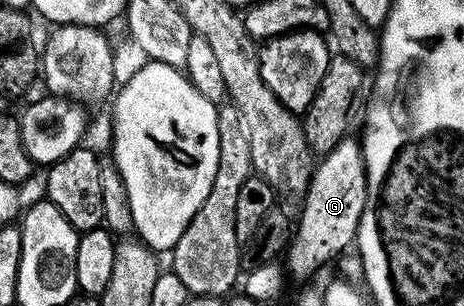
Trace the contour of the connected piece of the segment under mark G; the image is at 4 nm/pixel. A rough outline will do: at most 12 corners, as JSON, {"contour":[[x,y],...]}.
{"contour":[[345,137],[318,160],[297,225],[338,256],[367,204],[363,149]]}

